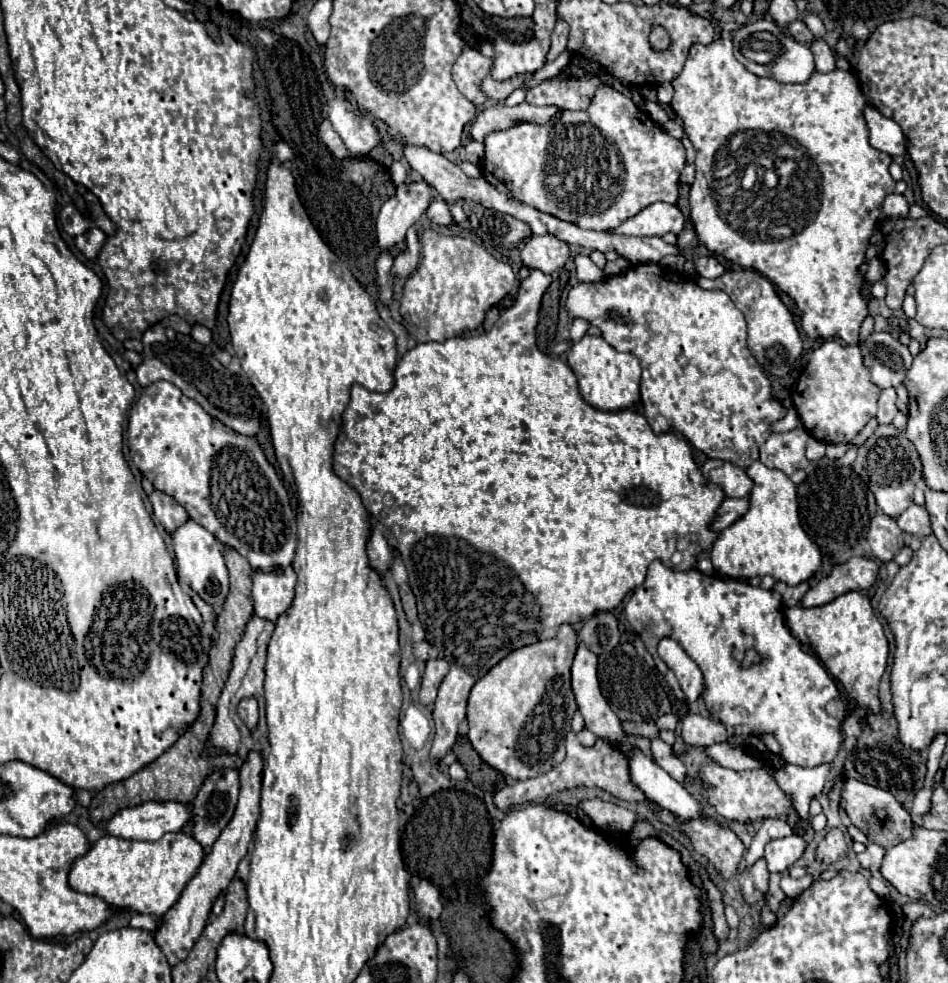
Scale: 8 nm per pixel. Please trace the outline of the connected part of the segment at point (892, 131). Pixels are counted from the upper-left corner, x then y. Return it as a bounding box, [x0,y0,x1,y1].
[865,105,905,157]

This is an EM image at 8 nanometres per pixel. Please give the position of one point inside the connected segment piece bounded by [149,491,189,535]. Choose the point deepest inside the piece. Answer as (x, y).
(167, 511)

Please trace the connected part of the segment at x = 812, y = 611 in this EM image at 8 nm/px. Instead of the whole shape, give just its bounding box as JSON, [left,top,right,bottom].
[785,591,889,713]

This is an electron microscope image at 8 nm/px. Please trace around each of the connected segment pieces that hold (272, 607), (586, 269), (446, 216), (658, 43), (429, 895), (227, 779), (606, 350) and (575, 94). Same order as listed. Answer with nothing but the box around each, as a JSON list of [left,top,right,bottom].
[[253,567,297,621],[575,255,603,283],[427,201,451,225],[649,25,671,51],[415,879,443,917],[193,769,239,853],[567,335,641,411],[525,79,599,109]]

